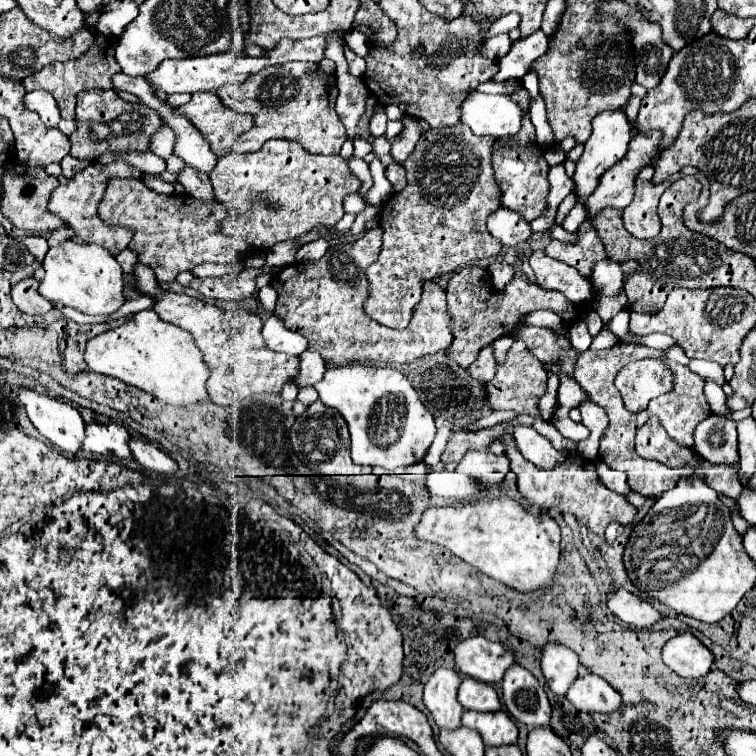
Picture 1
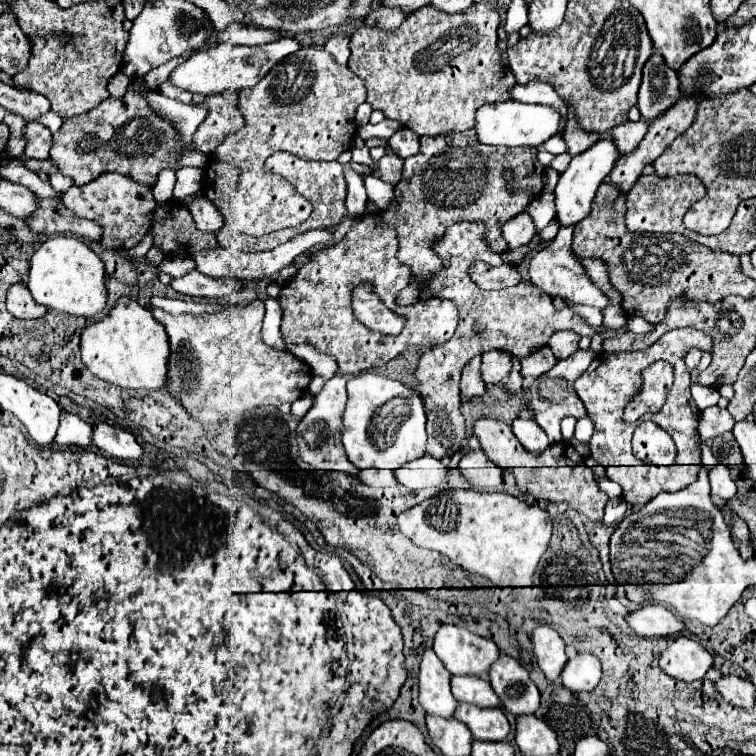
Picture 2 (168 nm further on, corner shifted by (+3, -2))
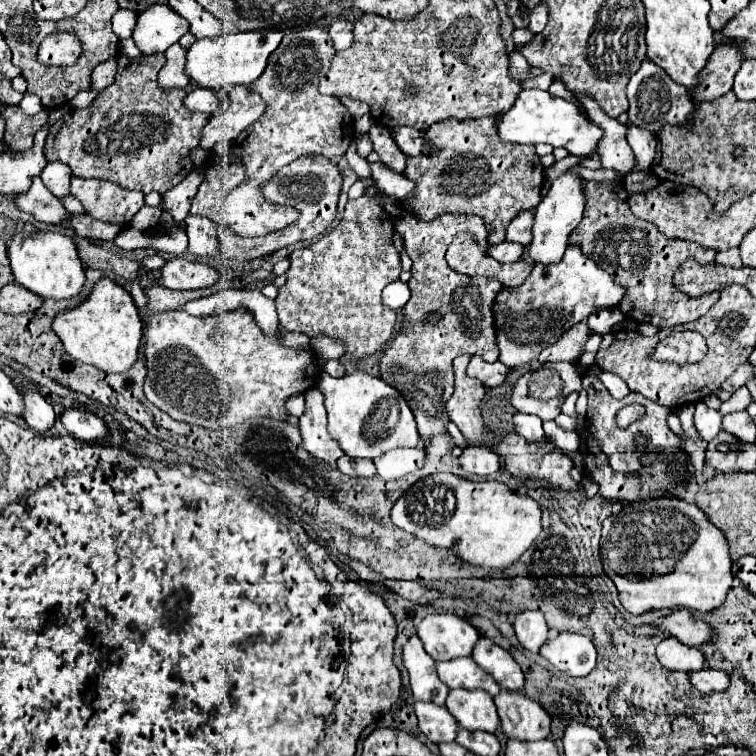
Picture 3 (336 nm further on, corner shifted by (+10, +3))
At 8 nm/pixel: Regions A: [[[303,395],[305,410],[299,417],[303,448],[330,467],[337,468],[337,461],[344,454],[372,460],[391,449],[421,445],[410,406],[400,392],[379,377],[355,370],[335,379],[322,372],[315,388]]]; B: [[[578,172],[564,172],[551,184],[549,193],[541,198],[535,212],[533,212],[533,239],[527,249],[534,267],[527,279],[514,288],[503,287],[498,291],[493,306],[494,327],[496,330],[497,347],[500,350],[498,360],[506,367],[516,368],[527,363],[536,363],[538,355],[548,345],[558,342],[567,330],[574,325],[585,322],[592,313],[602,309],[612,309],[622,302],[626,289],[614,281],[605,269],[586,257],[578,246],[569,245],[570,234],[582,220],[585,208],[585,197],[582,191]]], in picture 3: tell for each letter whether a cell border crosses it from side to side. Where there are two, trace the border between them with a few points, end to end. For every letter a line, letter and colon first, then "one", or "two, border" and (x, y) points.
A: two, border (315, 388), (324, 397), (326, 428), (344, 453)
B: two, border (569, 245), (559, 261), (548, 265), (534, 264)

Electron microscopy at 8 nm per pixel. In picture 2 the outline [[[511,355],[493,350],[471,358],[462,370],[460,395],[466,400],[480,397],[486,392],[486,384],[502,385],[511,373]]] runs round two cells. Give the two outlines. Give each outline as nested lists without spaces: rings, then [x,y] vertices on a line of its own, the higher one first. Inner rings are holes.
[[[493,350],[482,355],[481,374],[486,384],[502,385],[511,373],[511,355]]]
[[[482,355],[471,358],[462,370],[460,380],[460,395],[466,400],[480,397],[486,392],[486,382],[482,381]]]

